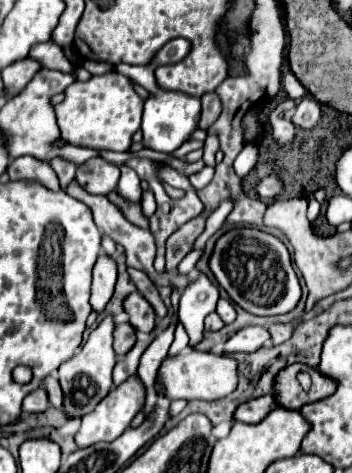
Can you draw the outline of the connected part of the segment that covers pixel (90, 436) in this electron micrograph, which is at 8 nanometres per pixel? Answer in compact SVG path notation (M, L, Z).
M132 376L132 380L124 380L124 384L114 386L112 392L108 392L108 396L88 416L82 418L82 426L76 434L76 444L80 448L86 448L96 442L116 440L130 426L134 416L142 410L144 400L146 400L146 386L142 384L142 380L138 376Z

